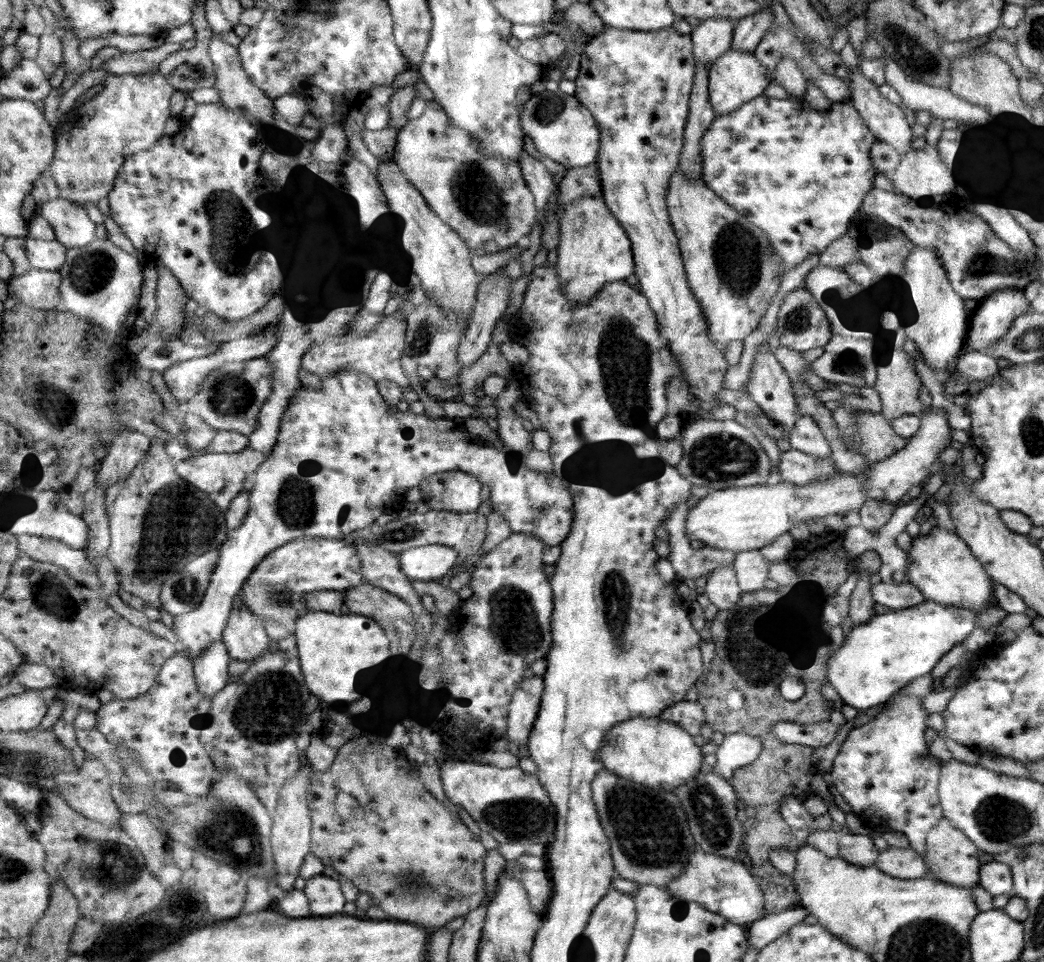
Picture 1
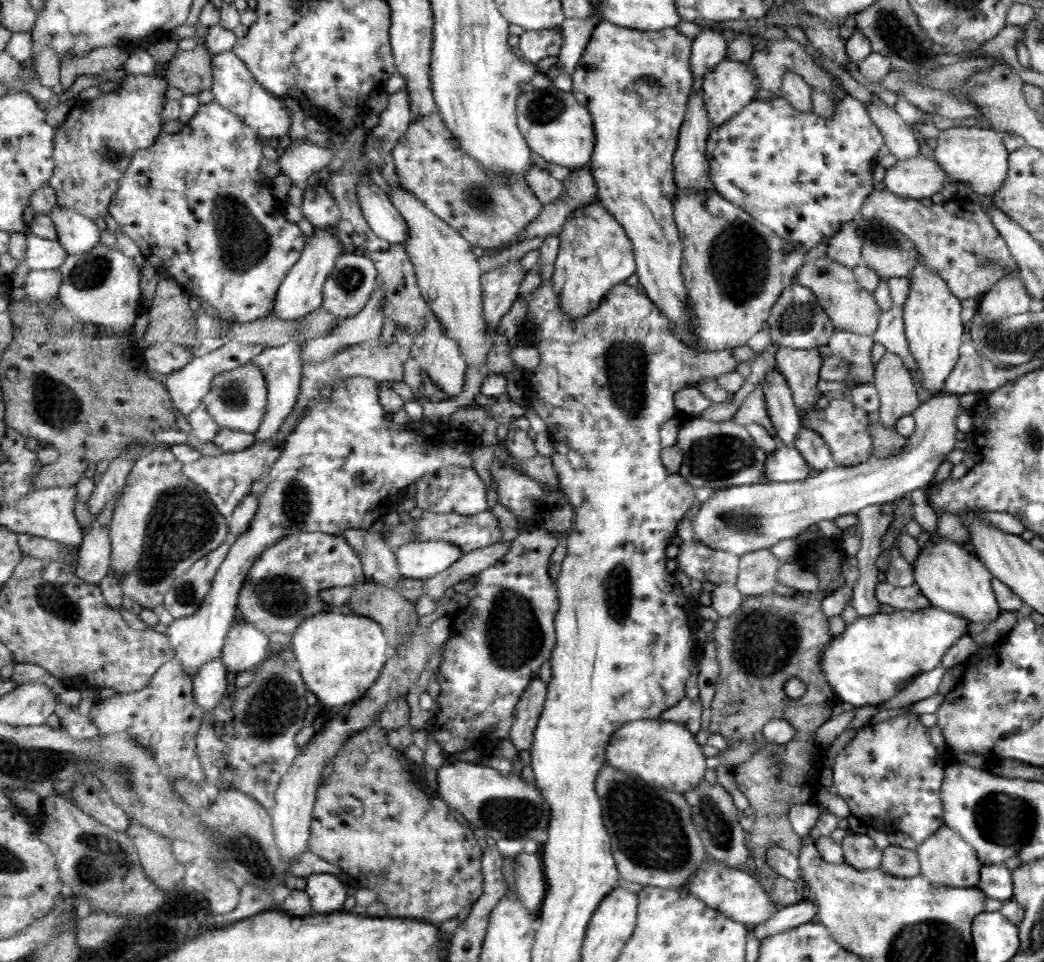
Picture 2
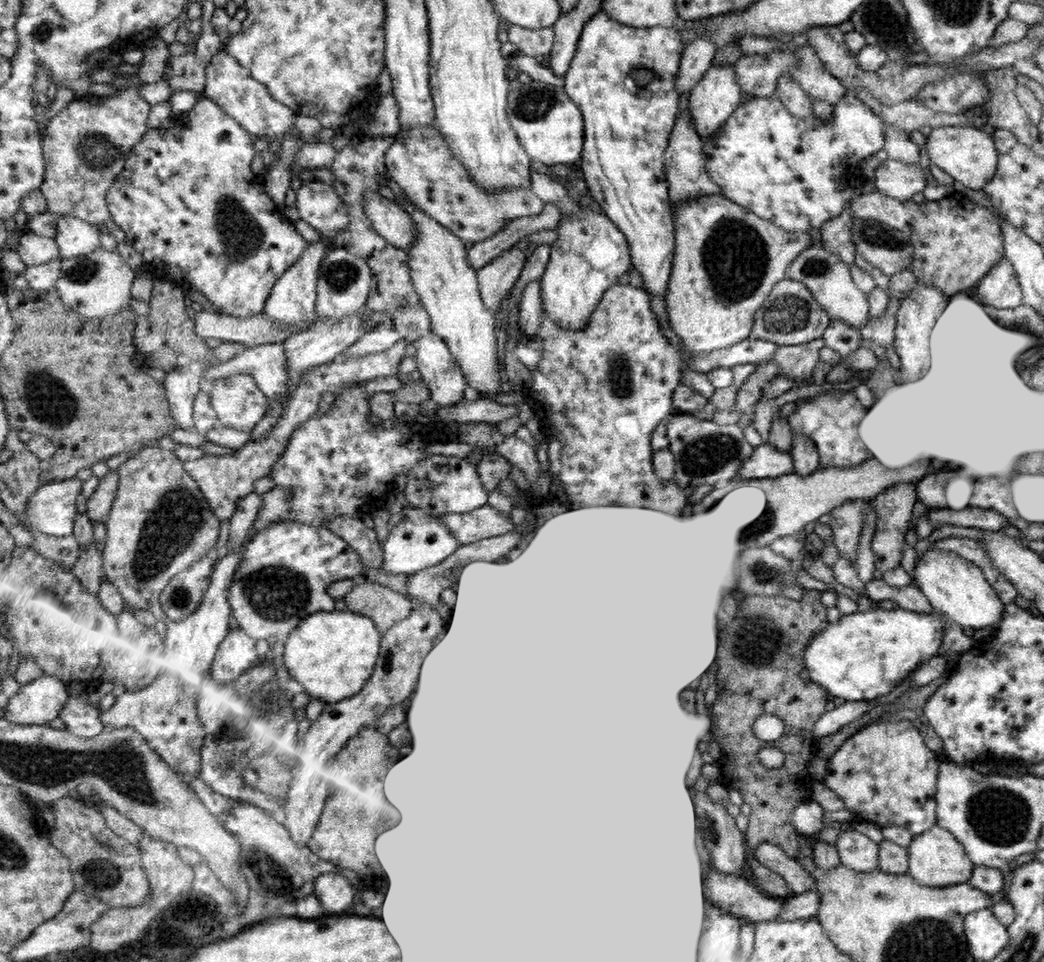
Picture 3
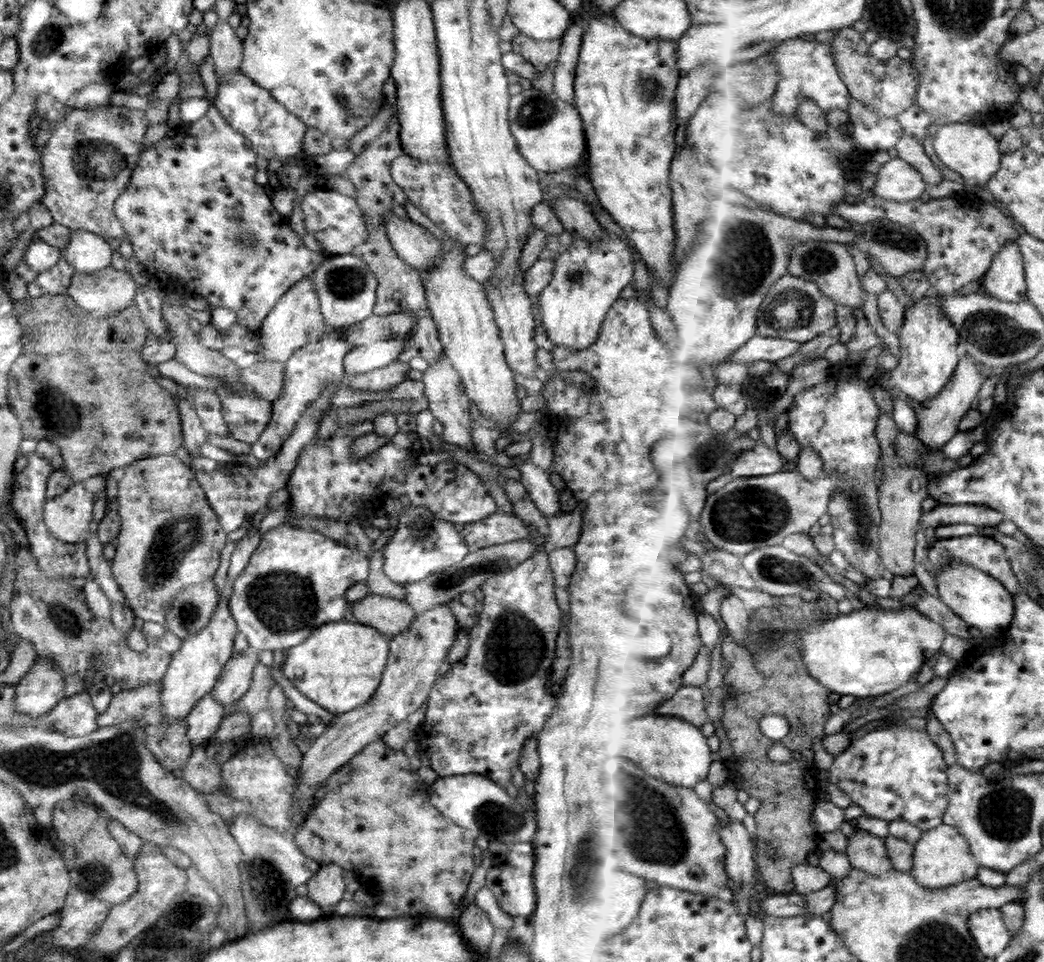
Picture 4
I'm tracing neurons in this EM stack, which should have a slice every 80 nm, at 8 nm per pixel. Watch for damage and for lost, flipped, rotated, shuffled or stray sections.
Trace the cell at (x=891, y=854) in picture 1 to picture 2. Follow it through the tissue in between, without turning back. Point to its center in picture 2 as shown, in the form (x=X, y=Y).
(x=901, y=862)

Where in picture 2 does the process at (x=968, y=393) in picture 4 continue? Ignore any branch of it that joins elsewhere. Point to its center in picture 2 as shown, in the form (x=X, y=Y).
(x=755, y=517)

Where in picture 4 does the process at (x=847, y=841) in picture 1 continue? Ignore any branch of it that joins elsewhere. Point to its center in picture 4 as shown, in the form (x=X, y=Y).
(x=867, y=853)

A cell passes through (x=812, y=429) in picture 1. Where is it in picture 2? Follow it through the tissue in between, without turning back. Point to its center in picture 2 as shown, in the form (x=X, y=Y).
(x=808, y=443)

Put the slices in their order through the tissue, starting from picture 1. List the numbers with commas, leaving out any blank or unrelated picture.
1, 2, 3, 4

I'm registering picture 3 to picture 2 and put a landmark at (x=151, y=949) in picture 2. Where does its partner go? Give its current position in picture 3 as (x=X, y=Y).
(x=158, y=952)

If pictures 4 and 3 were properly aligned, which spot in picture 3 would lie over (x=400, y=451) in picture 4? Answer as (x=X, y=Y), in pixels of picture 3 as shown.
(x=394, y=442)

